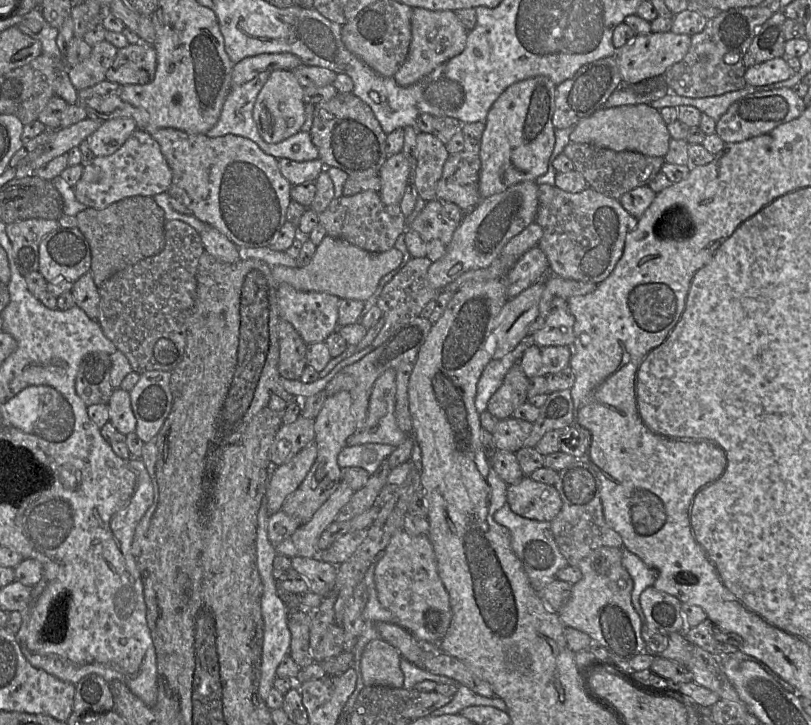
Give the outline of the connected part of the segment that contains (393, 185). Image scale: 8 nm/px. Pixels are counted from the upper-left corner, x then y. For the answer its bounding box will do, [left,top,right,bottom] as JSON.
[380,152,411,205]

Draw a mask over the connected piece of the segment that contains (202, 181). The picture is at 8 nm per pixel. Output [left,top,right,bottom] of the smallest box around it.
[79,94,293,248]

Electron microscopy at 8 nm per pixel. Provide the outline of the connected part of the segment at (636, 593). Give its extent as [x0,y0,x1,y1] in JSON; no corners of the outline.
[621,547,656,623]

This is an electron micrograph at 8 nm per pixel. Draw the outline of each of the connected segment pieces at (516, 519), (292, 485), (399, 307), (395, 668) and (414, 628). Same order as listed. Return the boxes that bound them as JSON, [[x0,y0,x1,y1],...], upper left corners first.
[[493,502,568,591],[265,442,317,516],[372,257,440,350],[360,639,404,688],[375,529,452,644]]

